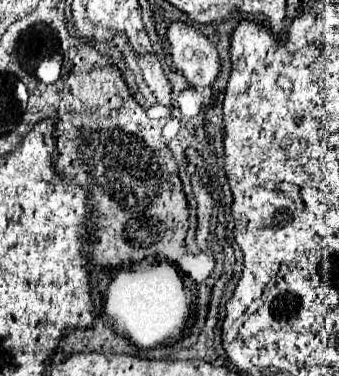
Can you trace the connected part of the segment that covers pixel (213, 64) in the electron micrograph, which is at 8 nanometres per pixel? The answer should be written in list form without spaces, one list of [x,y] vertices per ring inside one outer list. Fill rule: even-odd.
[[[172,22],[167,33],[176,70],[192,86],[210,86],[220,72],[216,46],[198,30],[184,22]]]

